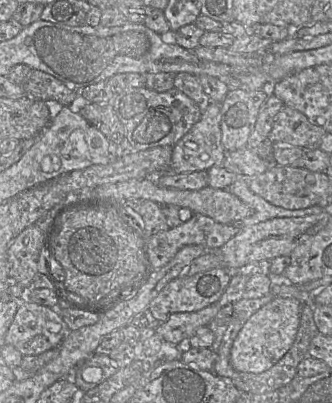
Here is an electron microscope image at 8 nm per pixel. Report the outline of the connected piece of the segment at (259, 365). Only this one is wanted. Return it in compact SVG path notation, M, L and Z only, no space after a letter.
M276 297L256 311L235 338L230 363L239 372L259 374L275 365L292 347L300 326L301 303L293 297Z

